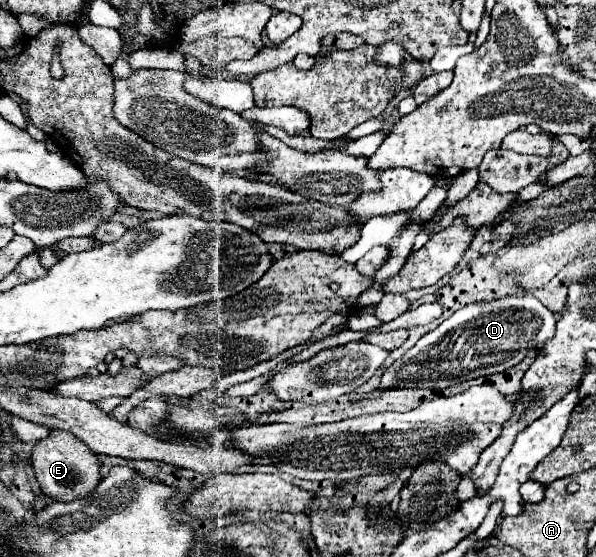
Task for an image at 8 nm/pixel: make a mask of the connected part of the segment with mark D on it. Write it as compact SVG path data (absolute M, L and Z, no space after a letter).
M507 295L495 301L471 303L445 319L435 331L421 337L403 357L399 357L387 371L381 375L379 389L445 389L459 385L469 379L487 377L493 373L503 373L515 365L519 365L529 349L539 349L545 339L551 339L555 331L555 315L533 295Z

